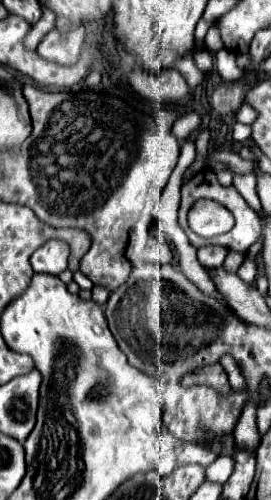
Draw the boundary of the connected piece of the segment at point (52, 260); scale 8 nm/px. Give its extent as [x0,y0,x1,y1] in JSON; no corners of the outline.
[31,239,69,275]

